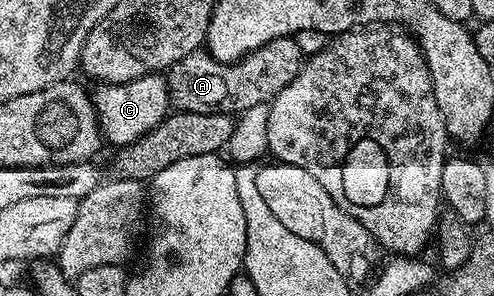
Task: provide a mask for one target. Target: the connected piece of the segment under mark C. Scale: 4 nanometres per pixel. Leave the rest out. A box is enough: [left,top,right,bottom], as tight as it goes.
[91,73,170,145]

